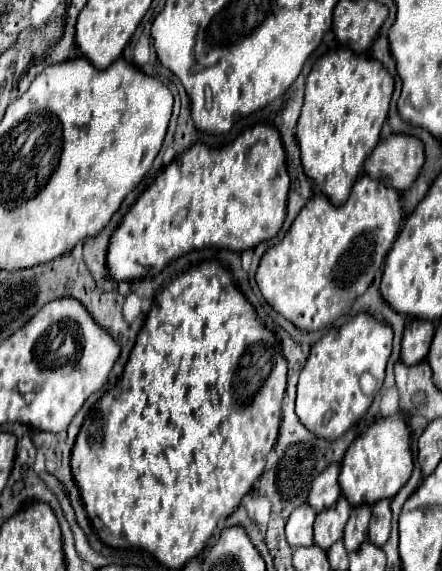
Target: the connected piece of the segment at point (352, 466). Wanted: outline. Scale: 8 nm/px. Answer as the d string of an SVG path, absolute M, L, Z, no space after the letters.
M398 412L390 418L374 422L364 434L360 434L340 466L340 488L344 498L352 506L374 504L384 498L394 498L394 494L408 482L412 474L412 452L410 452L410 430L406 418Z

